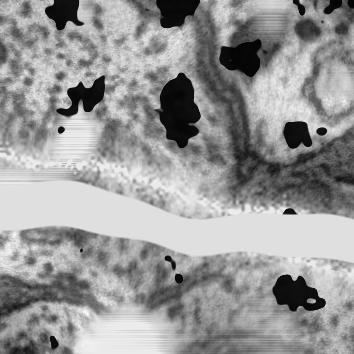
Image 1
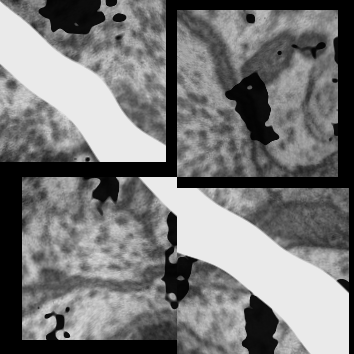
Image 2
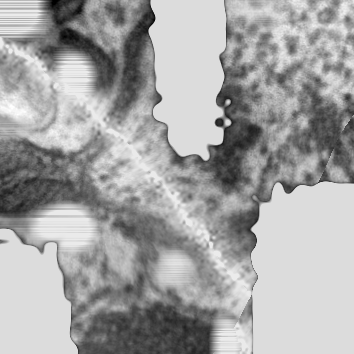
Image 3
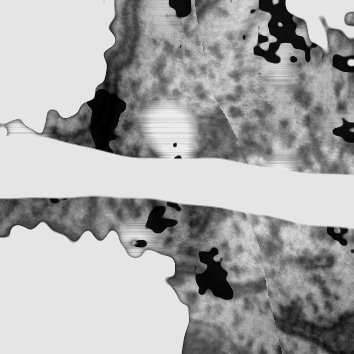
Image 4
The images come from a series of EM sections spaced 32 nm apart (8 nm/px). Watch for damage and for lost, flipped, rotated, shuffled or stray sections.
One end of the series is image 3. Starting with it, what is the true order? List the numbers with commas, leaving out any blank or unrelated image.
3, 2, 4, 1

